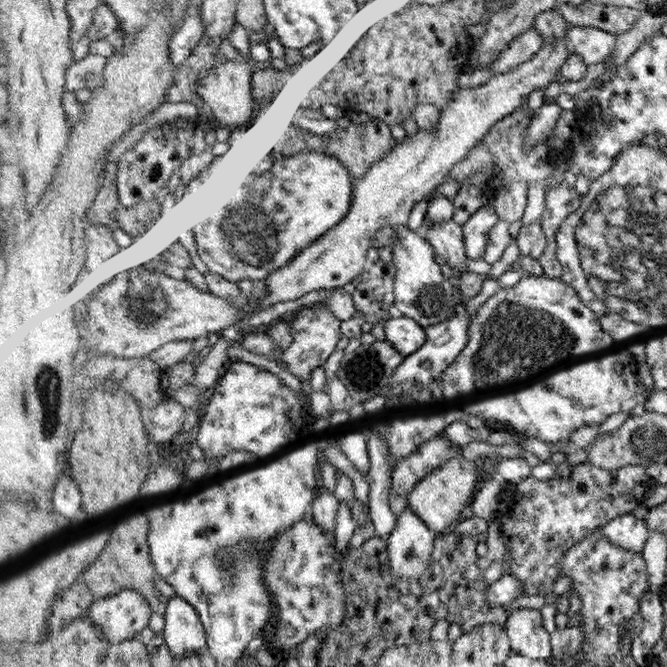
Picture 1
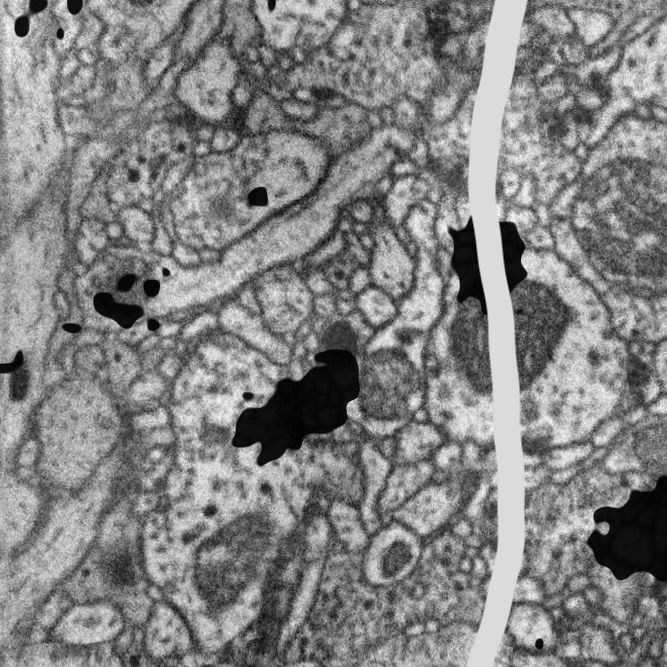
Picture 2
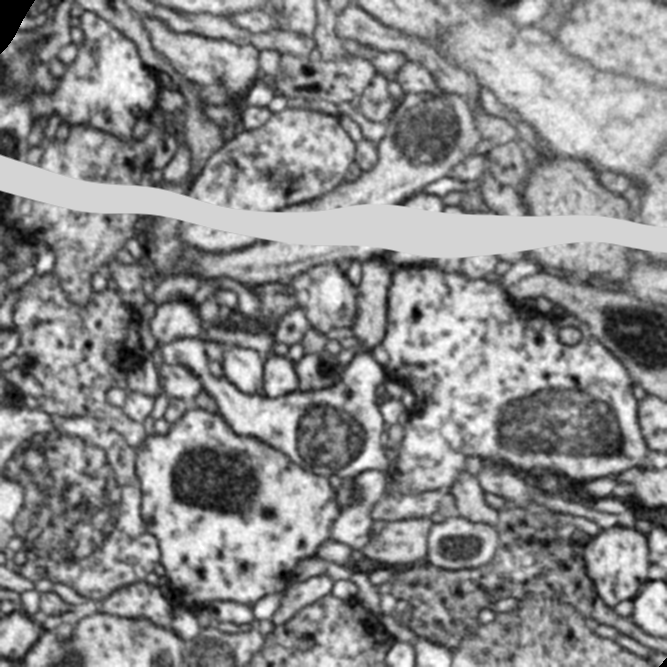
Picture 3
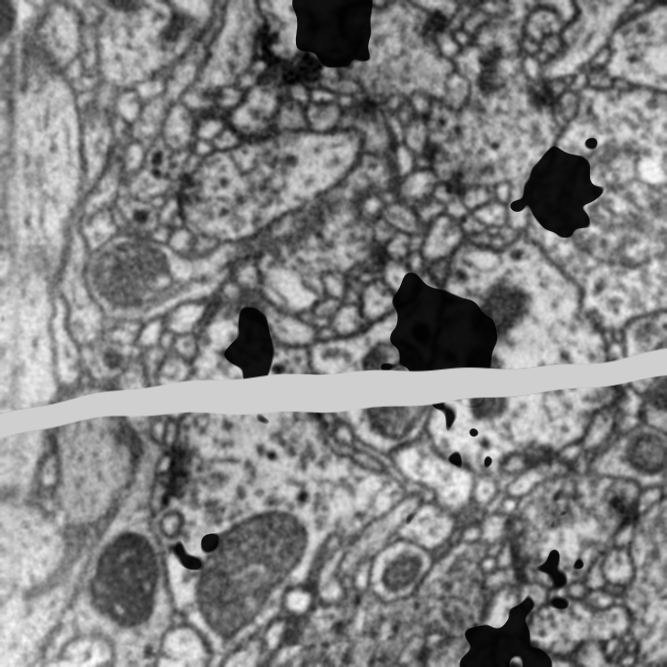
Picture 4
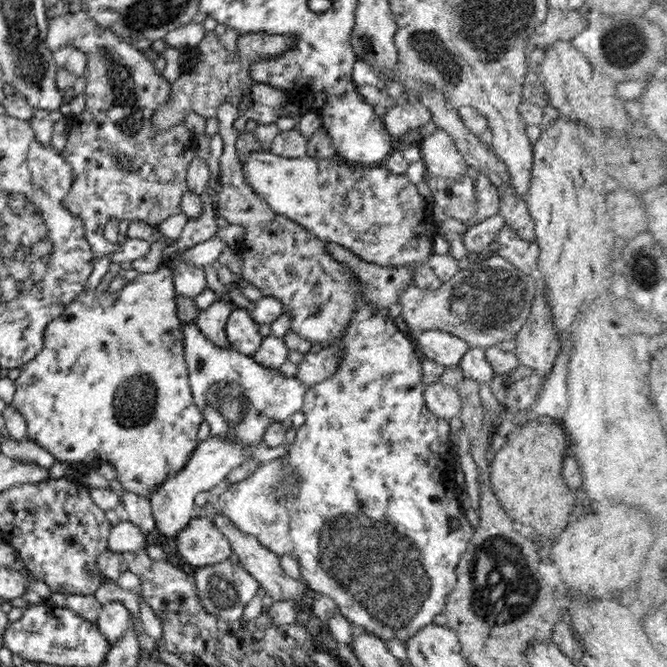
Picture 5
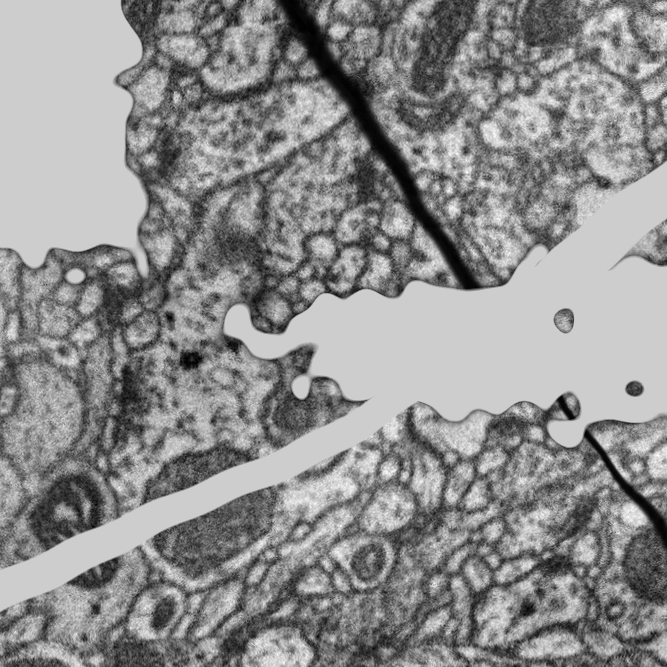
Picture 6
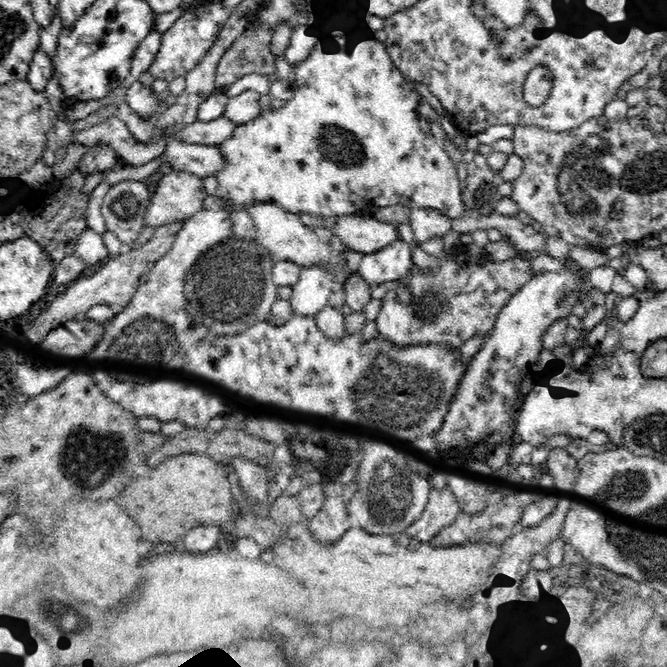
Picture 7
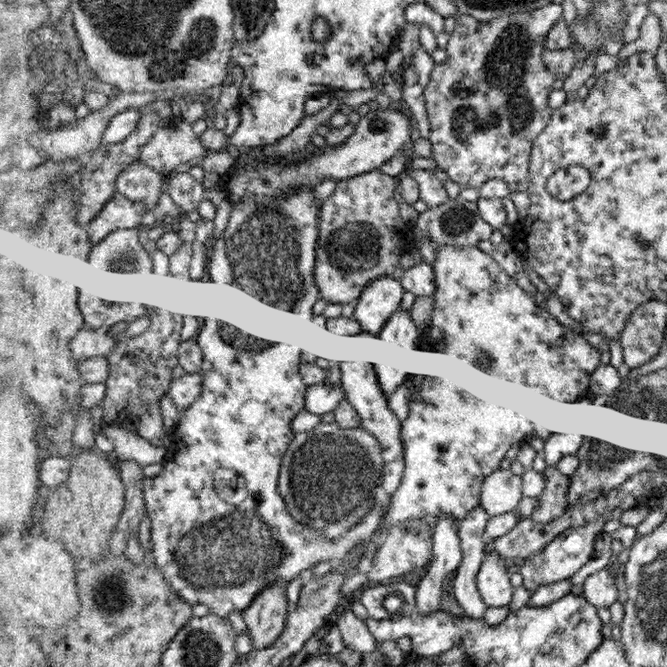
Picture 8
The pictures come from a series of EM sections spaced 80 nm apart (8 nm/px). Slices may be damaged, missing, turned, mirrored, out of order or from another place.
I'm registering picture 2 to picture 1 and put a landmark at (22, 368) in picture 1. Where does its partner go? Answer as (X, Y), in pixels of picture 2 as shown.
(0, 346)

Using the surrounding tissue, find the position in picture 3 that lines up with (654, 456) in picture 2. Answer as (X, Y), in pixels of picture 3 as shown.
(222, 664)

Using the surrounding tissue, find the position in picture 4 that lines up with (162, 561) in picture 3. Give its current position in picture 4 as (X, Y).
(603, 329)

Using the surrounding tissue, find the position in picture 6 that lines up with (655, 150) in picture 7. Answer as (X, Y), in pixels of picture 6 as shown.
(471, 35)

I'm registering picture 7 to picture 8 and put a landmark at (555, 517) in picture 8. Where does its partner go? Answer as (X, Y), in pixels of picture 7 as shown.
(225, 51)

